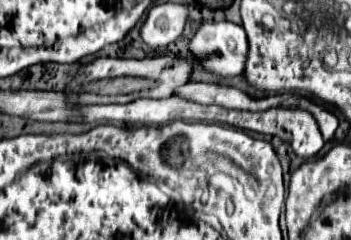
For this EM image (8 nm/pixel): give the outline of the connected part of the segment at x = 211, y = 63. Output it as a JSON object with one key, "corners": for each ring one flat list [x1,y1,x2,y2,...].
{"corners":[[205,21,189,43,189,53,205,71,217,77,243,73,247,59,247,35,231,21]]}

